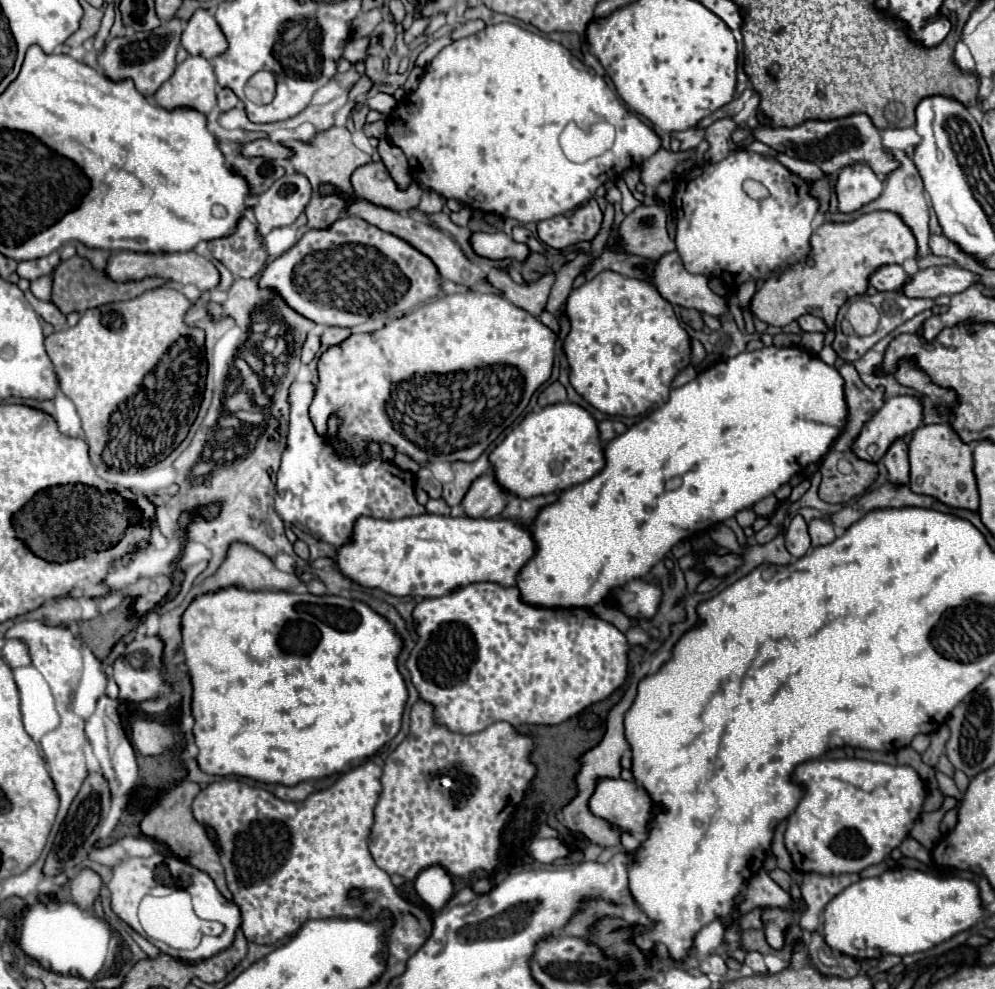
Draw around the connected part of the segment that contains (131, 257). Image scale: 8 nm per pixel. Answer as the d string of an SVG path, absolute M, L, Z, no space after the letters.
M119 251L109 259L107 275L115 281L129 281L129 279L143 279L147 275L159 275L177 283L193 283L201 291L213 289L219 283L219 271L213 263L195 251L177 251L177 253L135 253L135 251Z

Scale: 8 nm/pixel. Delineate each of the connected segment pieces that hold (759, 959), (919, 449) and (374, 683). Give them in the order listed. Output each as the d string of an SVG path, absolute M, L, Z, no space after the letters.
M749 951L743 963L745 963L747 967L751 967L755 973L767 973L767 967L765 967L765 961L763 961L763 955L757 953L757 951Z
M949 423L919 427L909 443L909 463L911 463L909 489L913 489L913 493L935 497L937 501L955 509L969 509L969 511L979 509L979 495L969 445L965 445L957 437L957 433L951 429Z
M217 589L213 593L203 593L191 601L181 617L181 651L185 655L187 671L193 685L191 711L195 717L193 737L199 749L197 765L209 775L239 775L251 777L261 783L281 783L297 785L309 779L321 779L333 773L345 771L347 765L371 757L379 747L391 741L399 727L403 705L407 701L407 687L397 671L397 655L401 651L401 639L393 625L369 609L365 603L343 599L337 595L297 595L287 591L247 591L247 589Z

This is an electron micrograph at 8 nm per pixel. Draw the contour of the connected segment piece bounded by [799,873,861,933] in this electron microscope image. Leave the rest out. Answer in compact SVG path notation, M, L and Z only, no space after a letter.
M807 873L803 877L803 885L801 885L801 895L805 901L805 911L801 915L801 929L803 931L821 931L821 921L819 915L823 911L823 907L843 889L847 889L849 885L853 885L853 881L859 881L860 875L851 873L851 875L835 875L835 877L825 877L825 875L817 875L817 873Z

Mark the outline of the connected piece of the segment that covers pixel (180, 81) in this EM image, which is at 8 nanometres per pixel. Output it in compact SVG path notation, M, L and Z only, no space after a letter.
M187 57L153 97L163 109L187 107L207 115L217 103L215 91L217 79L211 63L205 57Z

